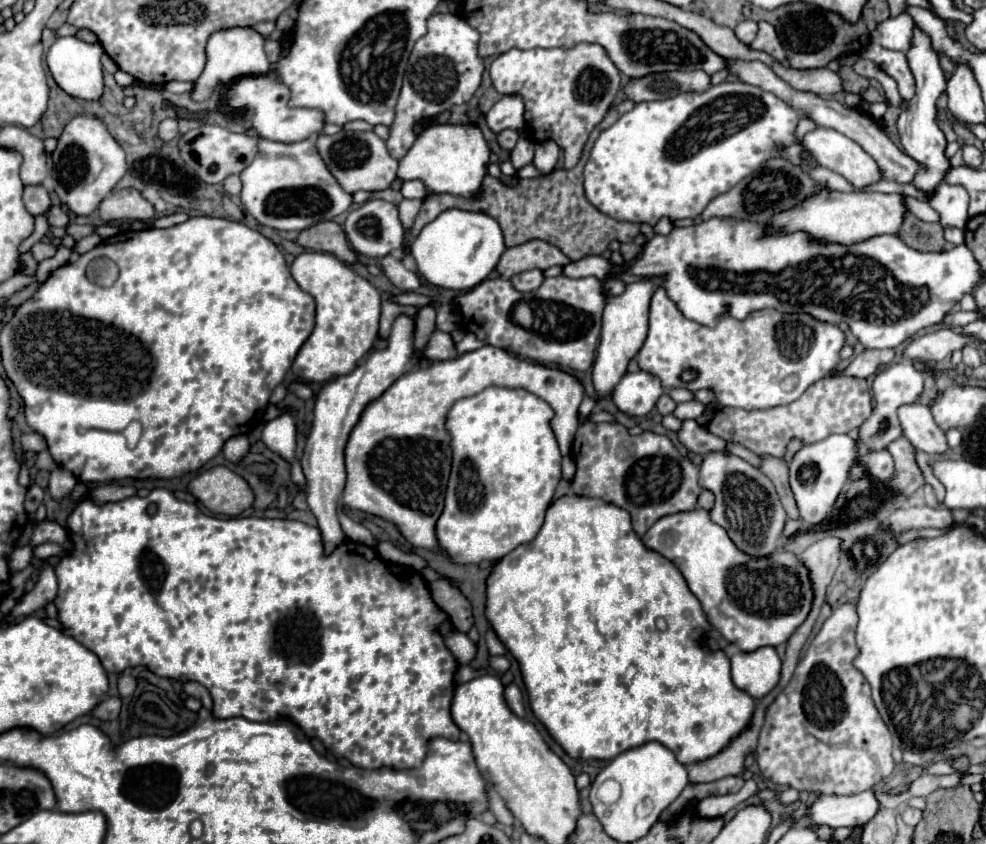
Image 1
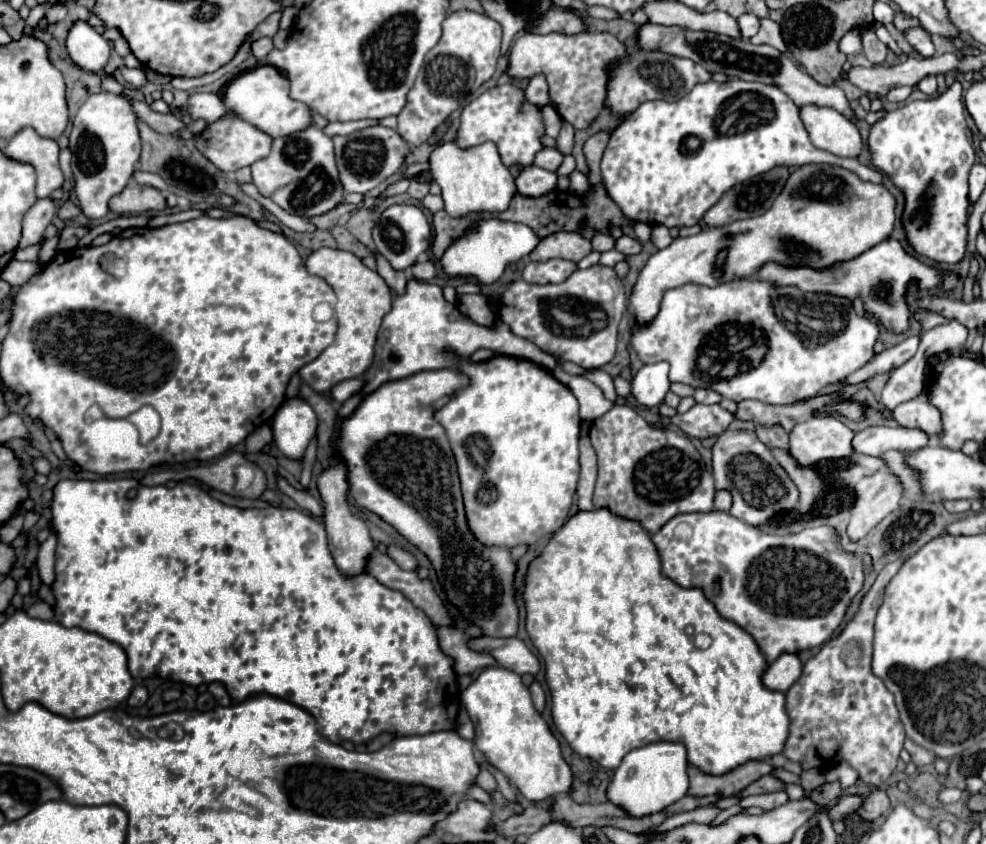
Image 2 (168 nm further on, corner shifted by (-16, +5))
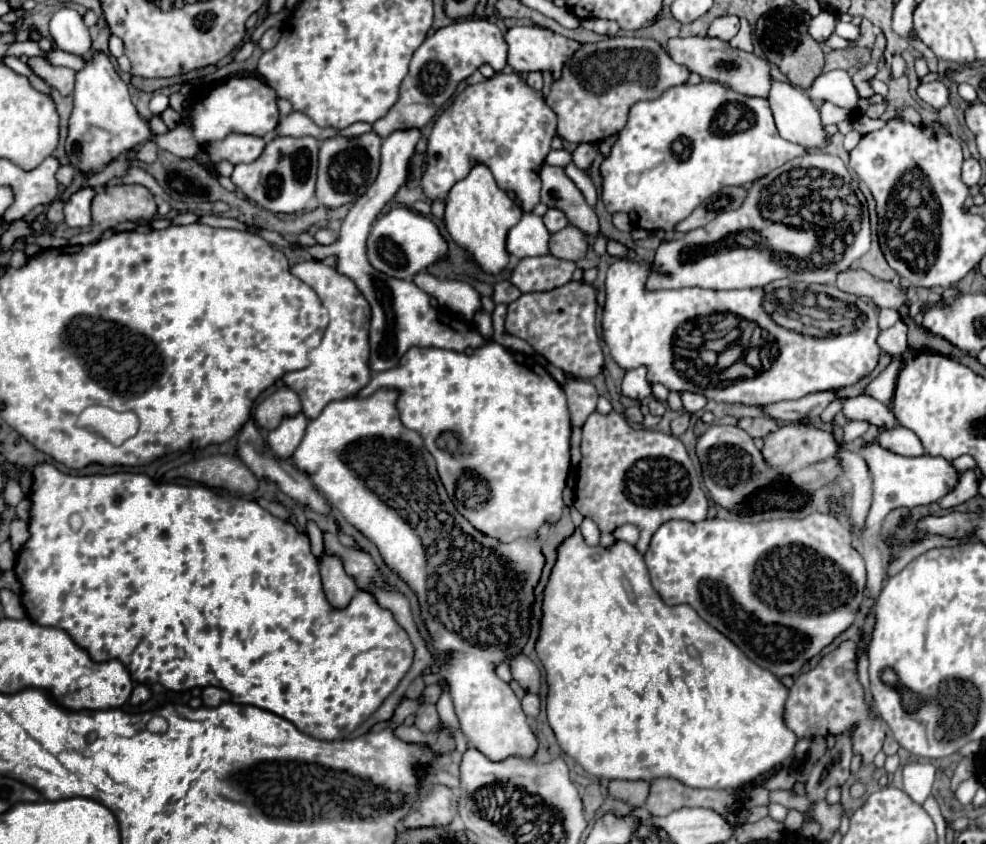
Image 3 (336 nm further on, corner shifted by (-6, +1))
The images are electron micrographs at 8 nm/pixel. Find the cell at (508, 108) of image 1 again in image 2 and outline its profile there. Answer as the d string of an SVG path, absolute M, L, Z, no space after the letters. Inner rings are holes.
M534 75L526 87L526 99L534 105L544 107L548 103L548 83L544 75Z

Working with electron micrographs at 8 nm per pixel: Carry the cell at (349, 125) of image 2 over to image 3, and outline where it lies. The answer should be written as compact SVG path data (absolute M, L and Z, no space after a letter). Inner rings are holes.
M292 111L288 117L282 117L274 135L290 135L290 137L304 137L310 135L318 141L330 139L338 135L338 129L334 127L318 127L308 115L302 115L300 111Z

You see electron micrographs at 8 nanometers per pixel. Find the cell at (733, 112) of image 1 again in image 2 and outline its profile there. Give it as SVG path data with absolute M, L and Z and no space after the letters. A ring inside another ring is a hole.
M730 79L726 83L698 83L680 101L648 101L642 103L628 119L624 119L612 133L604 151L600 173L610 199L622 209L630 221L666 227L696 225L702 215L722 197L724 191L750 177L762 175L776 165L800 167L806 163L830 163L854 171L860 179L880 183L882 175L862 165L854 157L838 157L824 149L816 149L800 121L798 105L788 99L776 85L748 83Z

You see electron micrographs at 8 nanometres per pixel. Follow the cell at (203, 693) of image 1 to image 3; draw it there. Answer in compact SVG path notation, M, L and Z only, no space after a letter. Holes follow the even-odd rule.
M206 687L202 691L202 701L206 707L218 707L218 705L230 701L230 693L220 687Z

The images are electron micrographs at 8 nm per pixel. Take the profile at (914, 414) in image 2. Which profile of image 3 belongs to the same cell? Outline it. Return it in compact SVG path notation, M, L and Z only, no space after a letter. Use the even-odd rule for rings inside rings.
M858 395L854 399L846 399L844 415L848 419L866 419L880 429L890 429L890 427L898 425L898 419L892 413L892 409L868 395Z

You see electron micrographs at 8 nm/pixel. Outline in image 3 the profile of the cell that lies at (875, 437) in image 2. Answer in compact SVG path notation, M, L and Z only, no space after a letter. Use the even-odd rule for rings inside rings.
M892 427L892 429L882 429L880 435L874 439L880 447L894 451L898 455L906 457L918 457L924 453L924 447L918 439L918 435L906 427Z

